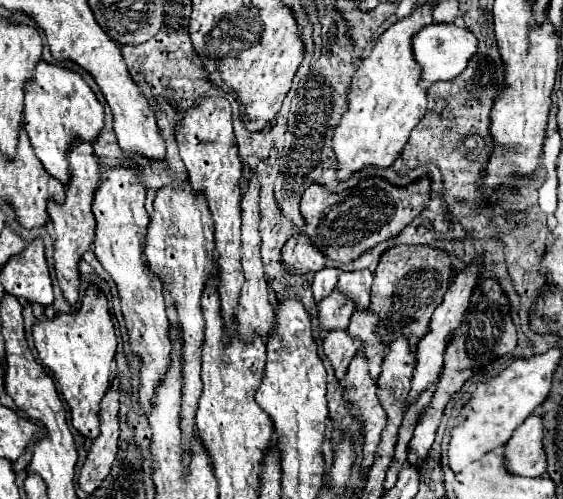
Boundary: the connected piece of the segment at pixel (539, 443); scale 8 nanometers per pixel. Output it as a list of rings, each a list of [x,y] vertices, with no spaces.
[[[539,415],[527,417],[503,449],[505,467],[513,475],[543,477],[547,471],[547,457],[543,451],[543,421]]]

